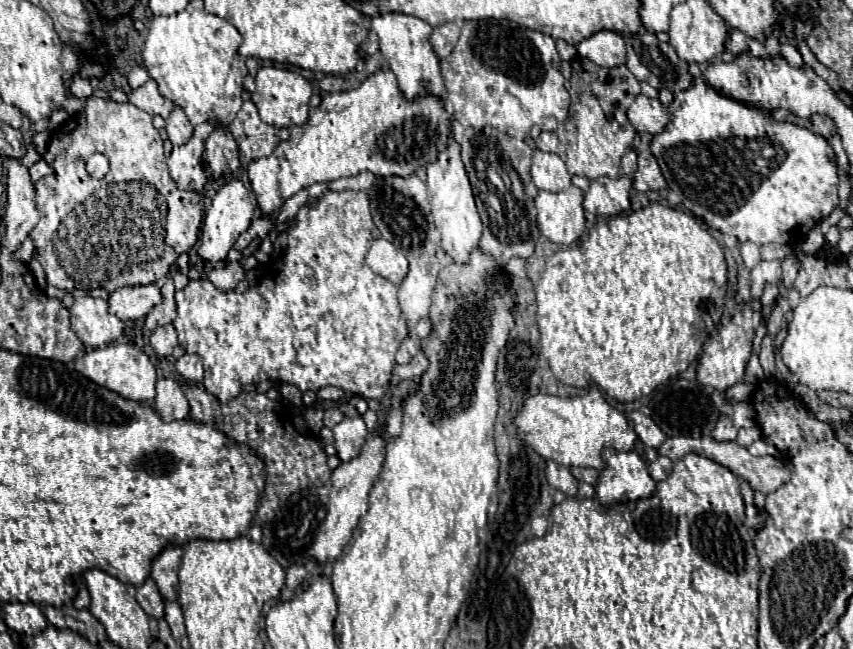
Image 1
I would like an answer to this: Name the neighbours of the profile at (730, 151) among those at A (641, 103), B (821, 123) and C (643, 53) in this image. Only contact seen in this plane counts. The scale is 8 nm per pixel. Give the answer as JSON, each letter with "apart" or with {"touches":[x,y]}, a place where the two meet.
{"A":{"touches":[667,123]},"B":{"touches":[819,133]},"C":{"touches":[684,89]}}

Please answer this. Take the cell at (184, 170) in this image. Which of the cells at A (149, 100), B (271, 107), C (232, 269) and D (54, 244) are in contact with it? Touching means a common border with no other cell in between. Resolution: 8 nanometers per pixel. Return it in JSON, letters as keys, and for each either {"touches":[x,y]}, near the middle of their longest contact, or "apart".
{"A":"apart","B":"apart","C":"apart","D":{"touches":[175,182]}}

